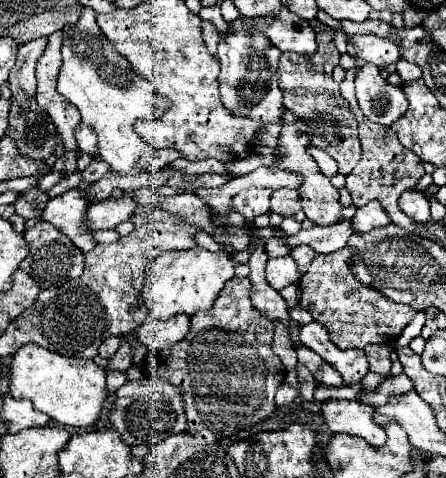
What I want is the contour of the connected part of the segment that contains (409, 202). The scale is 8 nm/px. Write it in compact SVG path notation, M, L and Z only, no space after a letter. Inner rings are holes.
M417 190L403 192L399 198L399 208L415 222L423 224L429 220L429 198L423 192Z

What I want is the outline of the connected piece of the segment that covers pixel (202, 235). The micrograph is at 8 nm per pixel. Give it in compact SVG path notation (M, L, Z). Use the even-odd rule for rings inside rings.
M199 230L199 232L195 232L195 236L193 236L193 240L199 244L199 246L203 246L205 250L209 250L212 252L226 250L226 246L223 244L219 244L213 240L213 236L211 234L207 234L207 232L203 232L203 230Z

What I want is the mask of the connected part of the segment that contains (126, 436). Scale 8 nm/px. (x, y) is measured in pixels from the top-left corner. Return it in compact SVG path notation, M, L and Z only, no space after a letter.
M143 378L137 382L127 382L115 392L113 408L109 410L109 420L121 434L123 442L129 446L135 444L155 444L173 434L185 432L185 412L179 388L159 378Z

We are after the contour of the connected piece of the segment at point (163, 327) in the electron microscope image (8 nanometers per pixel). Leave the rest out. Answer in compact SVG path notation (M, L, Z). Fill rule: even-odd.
M147 316L143 326L137 332L137 338L149 350L163 350L177 342L181 342L189 332L189 318L187 316L173 316L171 320L157 320Z

